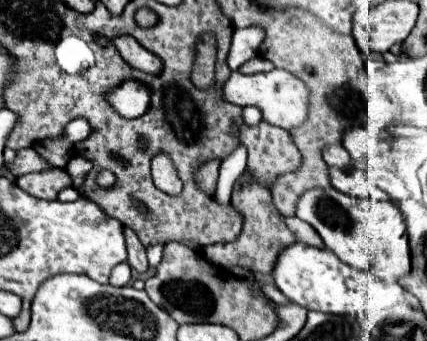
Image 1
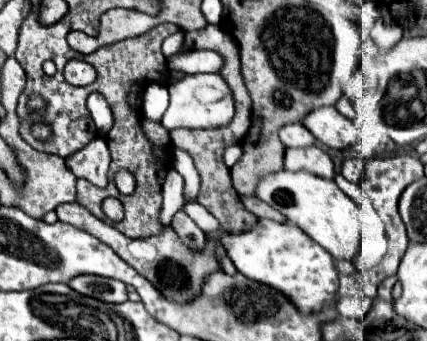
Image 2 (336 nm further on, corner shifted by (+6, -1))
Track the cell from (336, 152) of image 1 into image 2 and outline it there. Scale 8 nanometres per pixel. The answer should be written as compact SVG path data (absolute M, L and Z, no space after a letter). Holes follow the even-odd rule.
M298 122L286 124L282 130L278 130L278 136L284 142L284 146L288 146L288 148L296 148L296 146L306 148L306 146L314 144L314 136Z

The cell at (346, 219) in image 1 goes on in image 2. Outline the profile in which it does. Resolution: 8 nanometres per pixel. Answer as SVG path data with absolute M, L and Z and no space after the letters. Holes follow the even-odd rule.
M278 170L266 176L260 176L256 184L256 196L282 212L290 222L300 226L314 242L318 242L332 258L354 260L360 244L360 220L358 206L342 194L334 180L314 176L310 172L290 172Z

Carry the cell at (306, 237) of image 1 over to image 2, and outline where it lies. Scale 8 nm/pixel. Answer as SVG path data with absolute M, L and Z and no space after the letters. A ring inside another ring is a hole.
M240 196L240 202L244 204L244 208L248 212L252 212L258 218L270 218L270 220L276 220L276 222L286 222L286 218L278 210L274 210L272 206L268 206L266 202L262 202L256 196Z

